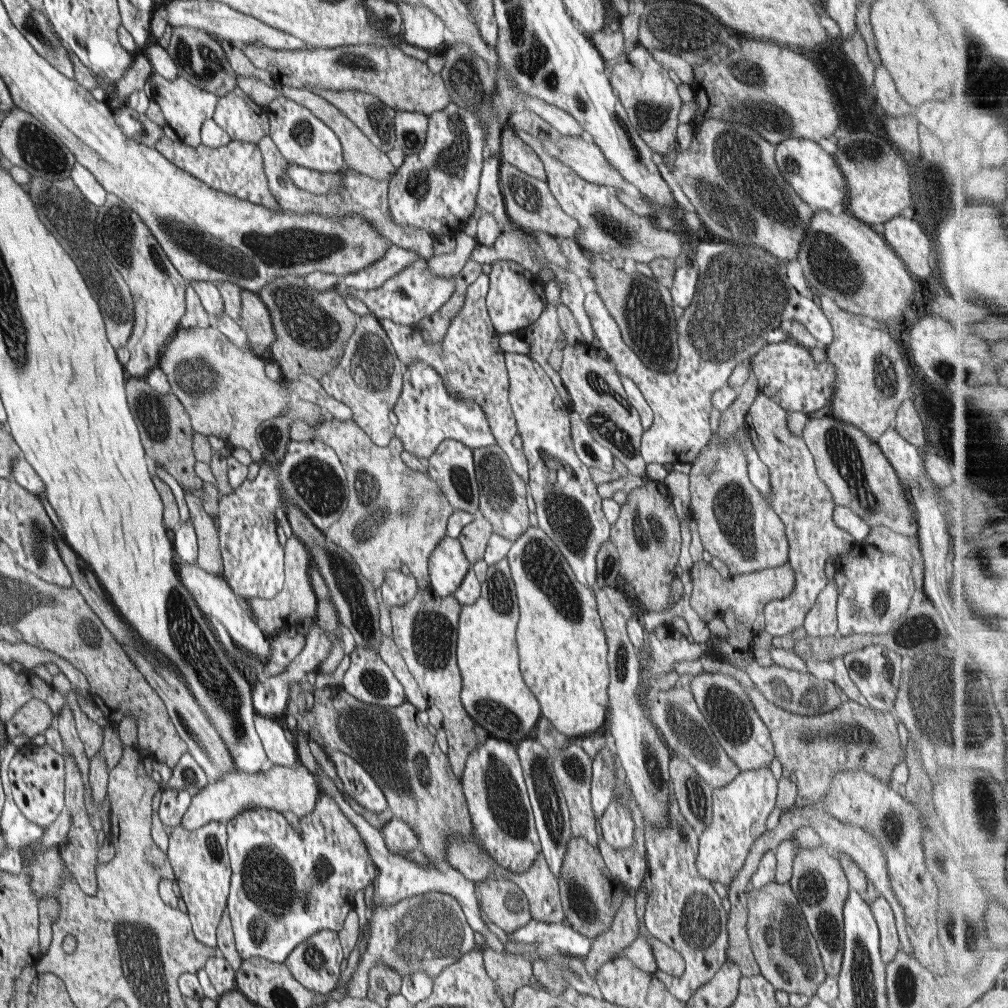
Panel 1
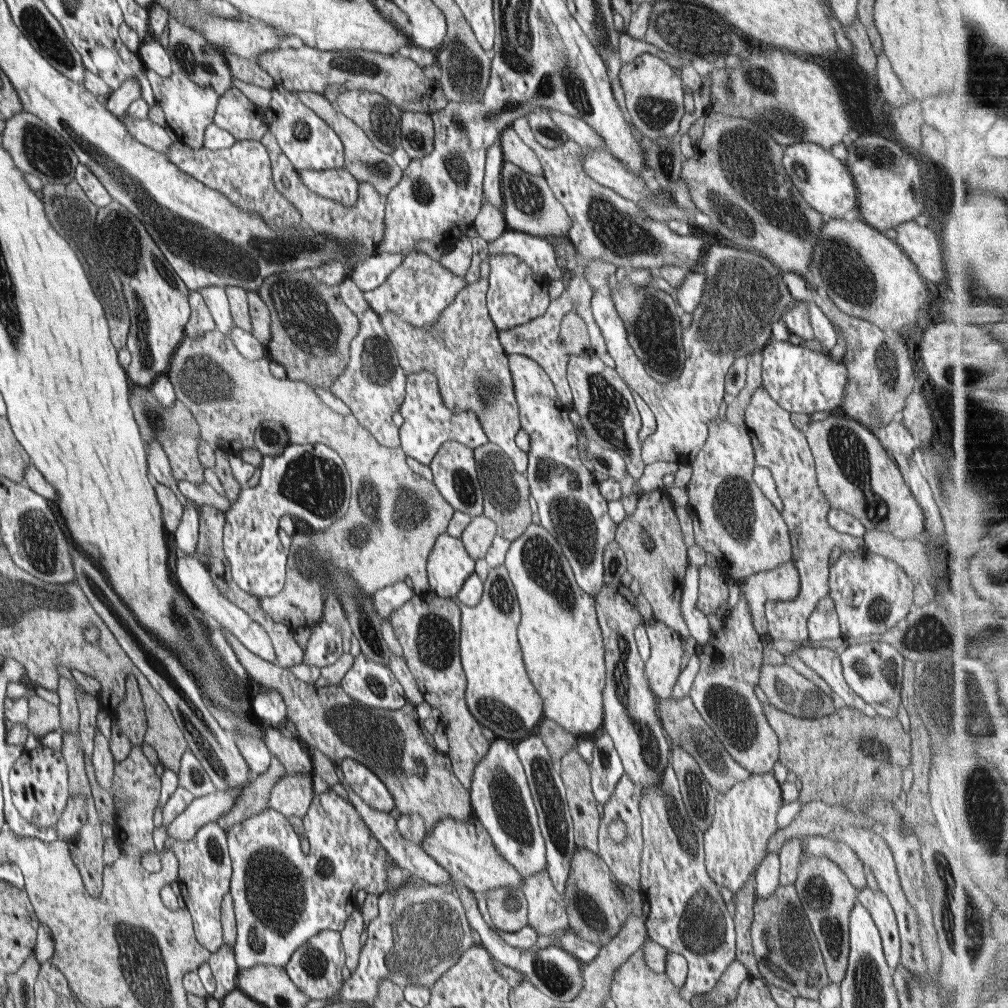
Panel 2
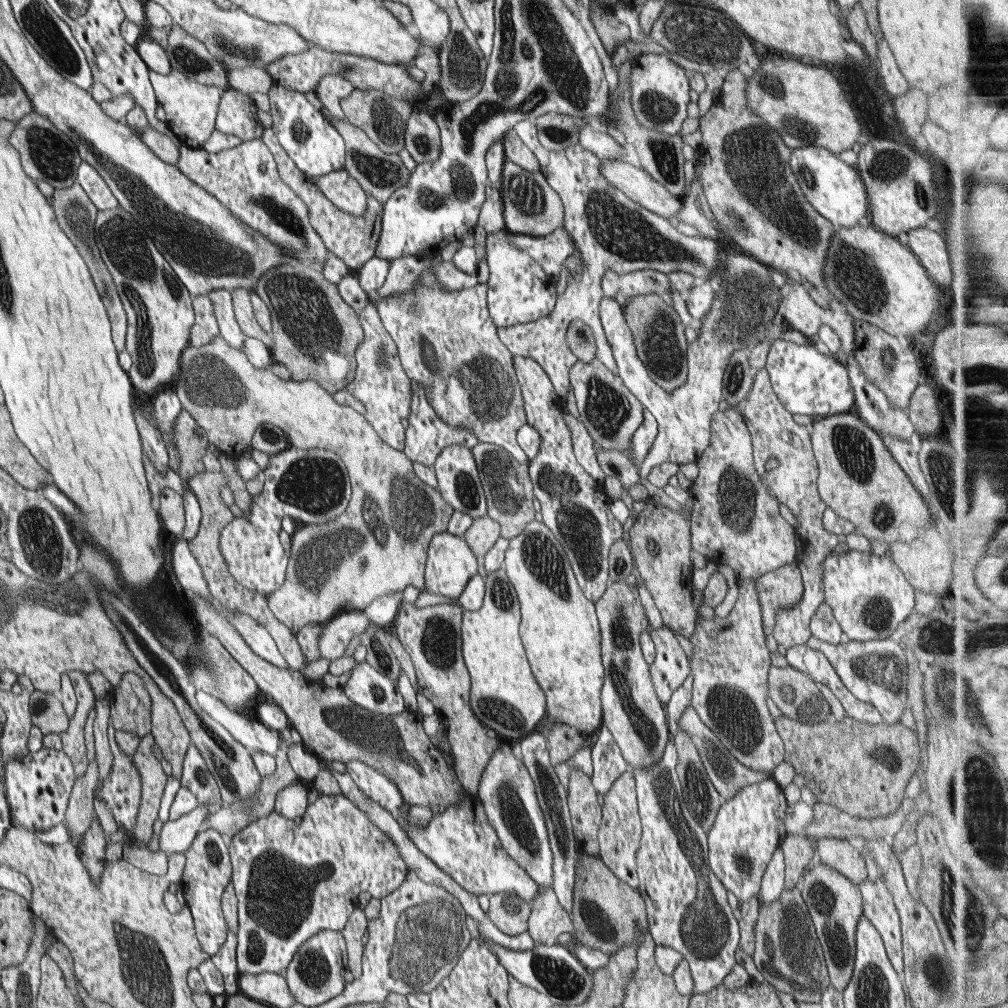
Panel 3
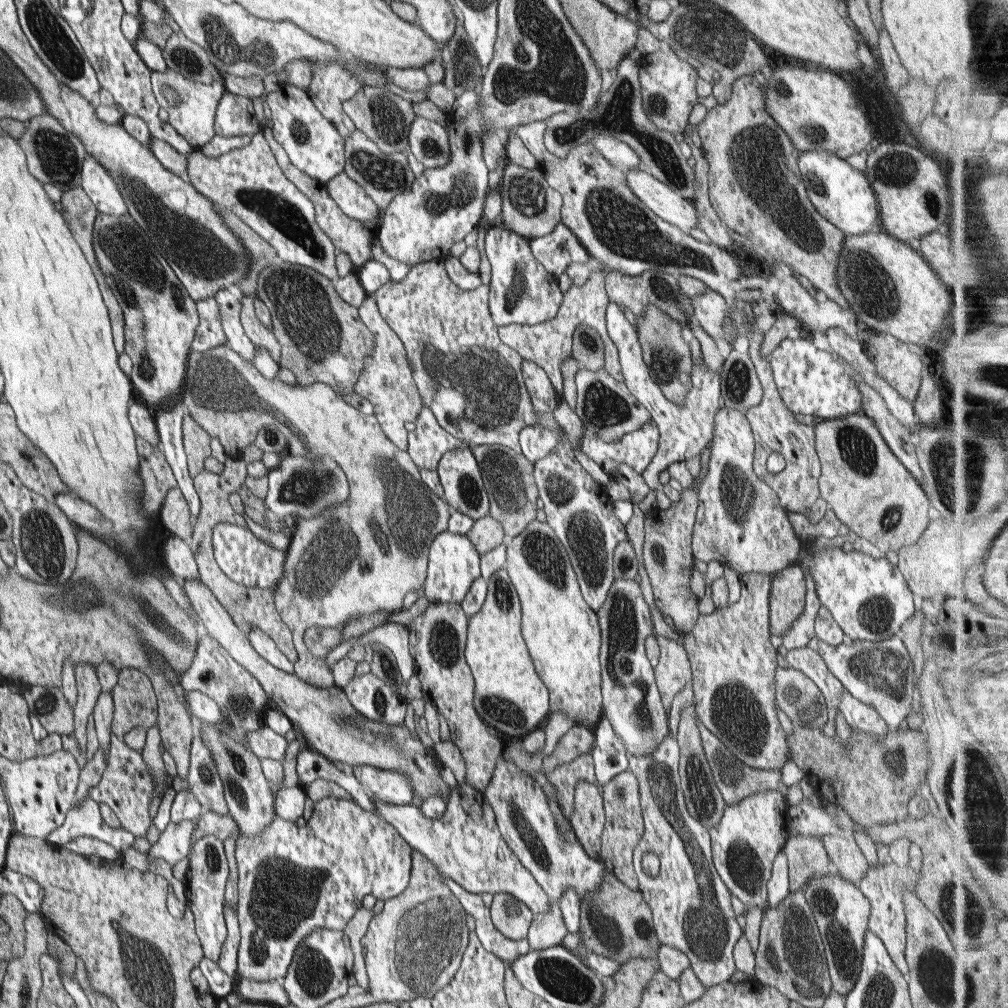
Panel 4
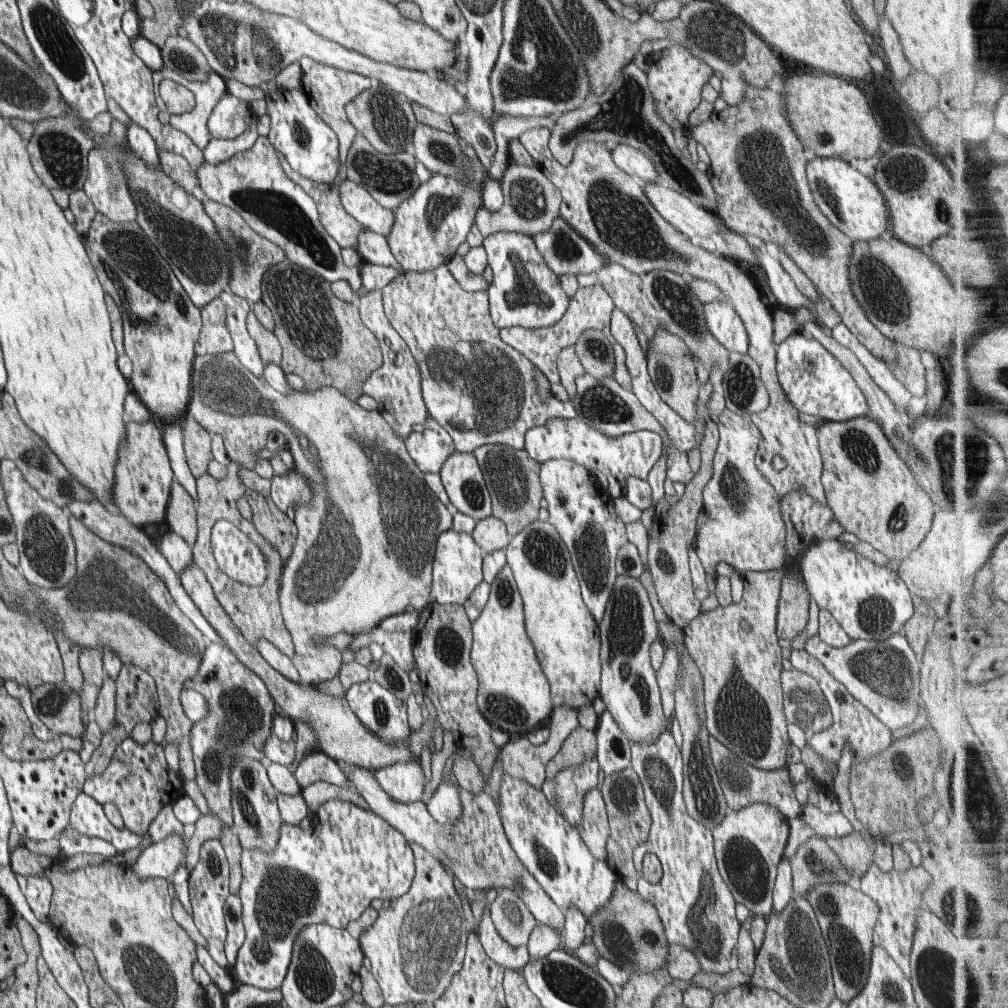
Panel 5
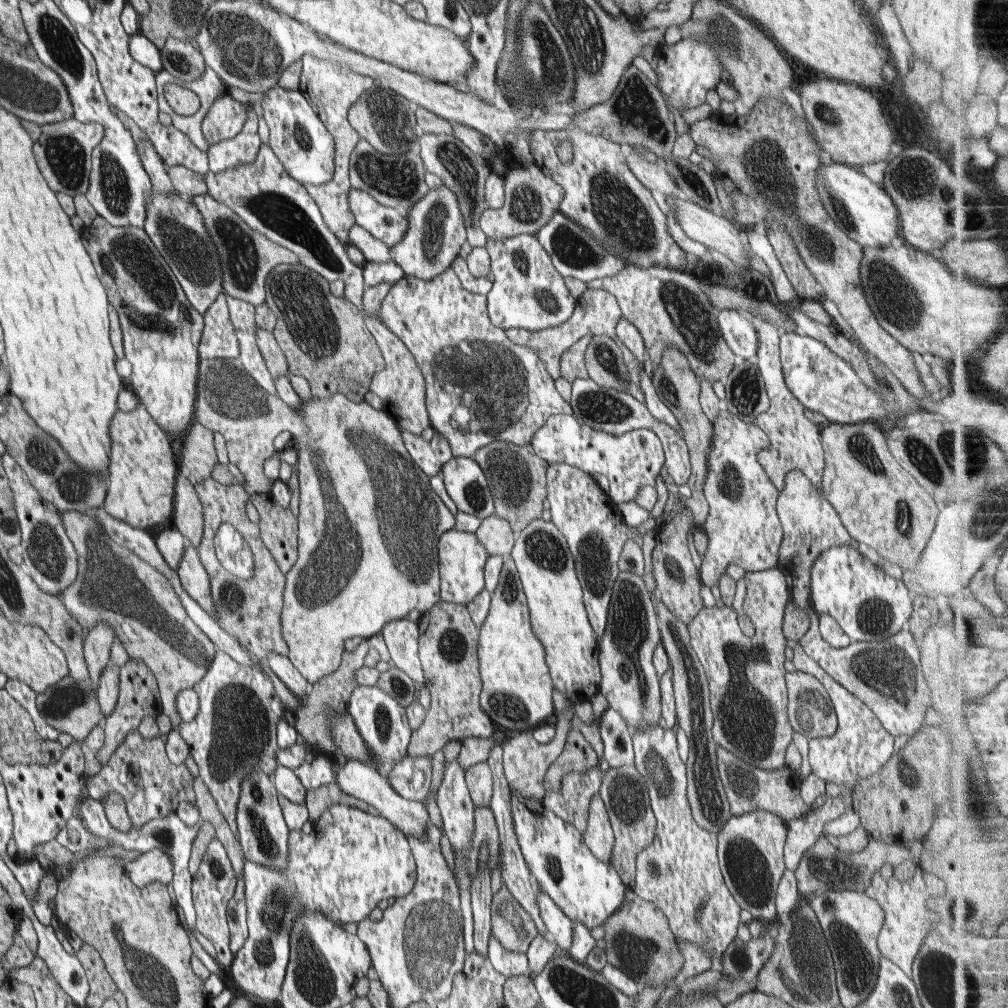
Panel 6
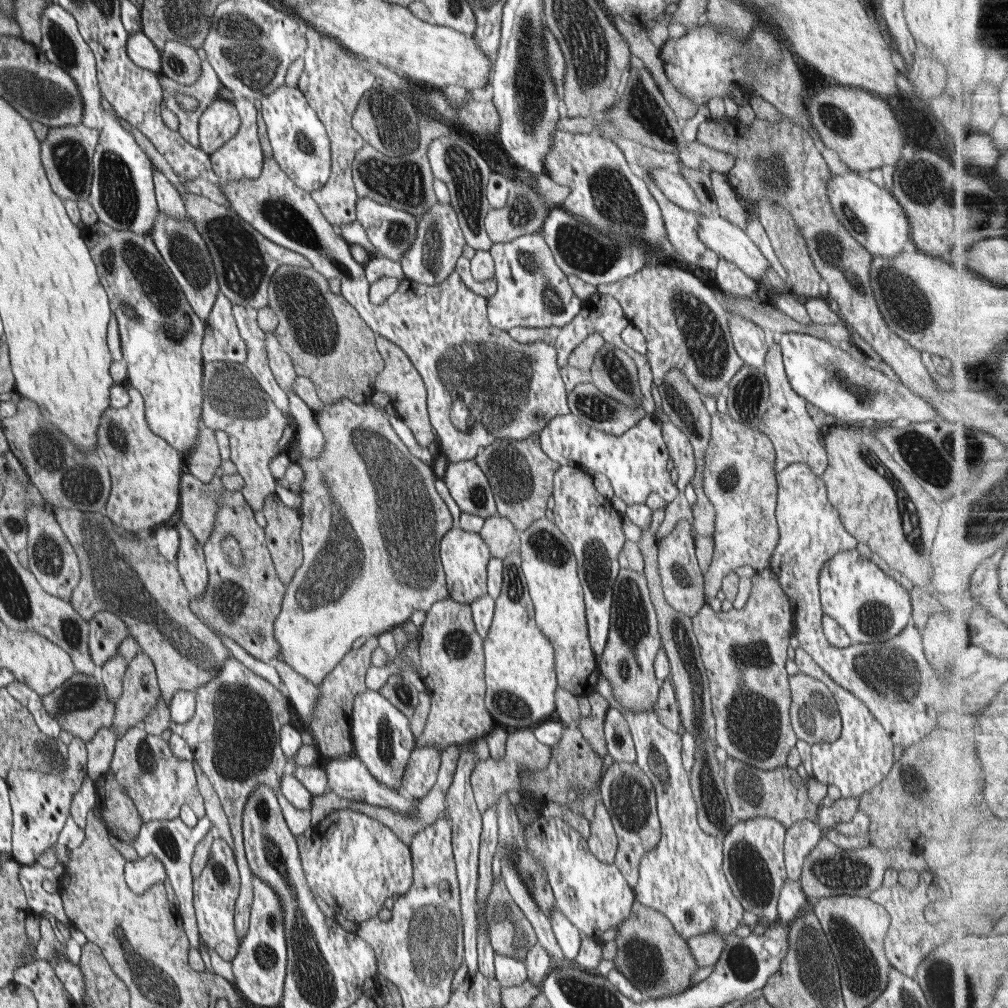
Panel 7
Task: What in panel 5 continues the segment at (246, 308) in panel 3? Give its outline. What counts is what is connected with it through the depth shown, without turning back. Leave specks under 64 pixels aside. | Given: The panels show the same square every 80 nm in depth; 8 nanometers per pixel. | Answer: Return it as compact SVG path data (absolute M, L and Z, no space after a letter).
M252 307L246 319L246 326L250 336L257 344L262 363L264 365L268 365L268 363L281 365L282 347L280 346L279 340L273 331L262 326L262 323L253 312Z

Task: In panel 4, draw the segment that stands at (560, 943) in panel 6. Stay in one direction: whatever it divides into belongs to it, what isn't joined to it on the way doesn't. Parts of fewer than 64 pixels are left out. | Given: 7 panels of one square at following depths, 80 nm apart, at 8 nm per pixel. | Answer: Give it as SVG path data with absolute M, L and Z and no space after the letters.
M464 782L454 788L447 800L447 811L442 818L428 818L419 806L412 803L407 805L395 805L384 802L378 797L372 796L375 804L375 812L388 824L391 824L400 834L401 838L410 846L413 851L420 851L428 860L431 860L442 875L451 878L462 888L472 894L489 892L498 894L507 892L513 894L524 903L534 914L544 914L551 907L551 898L544 892L544 889L536 882L532 873L524 868L524 865L516 858L516 855L508 848L506 841L499 831L494 809L482 799L483 791L476 790L472 785Z

